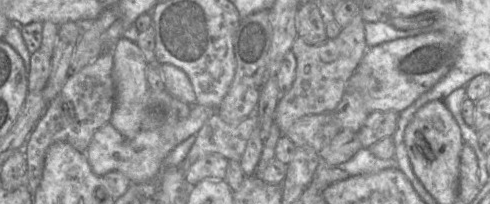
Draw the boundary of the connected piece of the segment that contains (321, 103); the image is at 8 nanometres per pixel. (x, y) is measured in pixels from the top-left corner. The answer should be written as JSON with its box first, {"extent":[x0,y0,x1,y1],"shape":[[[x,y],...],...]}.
{"extent":[274,16,367,135],"shape":[[[356,16],[341,29],[335,39],[327,39],[319,45],[310,45],[297,37],[292,46],[296,58],[296,76],[288,93],[279,98],[274,114],[274,122],[282,135],[298,119],[305,115],[333,113],[346,91],[349,78],[356,71],[367,50],[364,21]]]}

